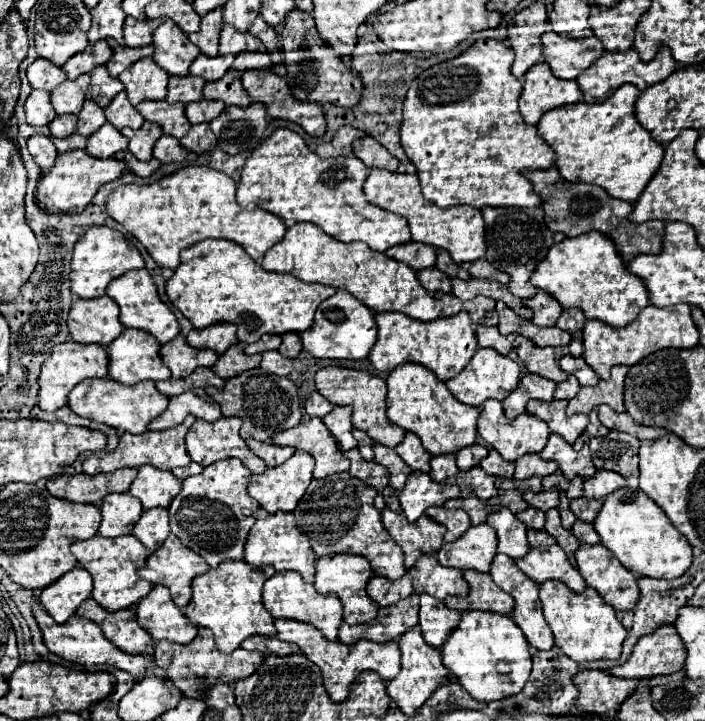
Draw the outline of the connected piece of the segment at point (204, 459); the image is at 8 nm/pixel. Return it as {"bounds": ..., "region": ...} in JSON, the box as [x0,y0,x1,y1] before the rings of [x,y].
{"bounds":[186,417,264,473],"region":[[[220,417],[214,423],[196,419],[186,433],[188,455],[202,467],[220,459],[238,457],[252,473],[264,473],[264,461],[260,461],[260,457],[256,457],[238,435],[240,425],[240,417]]]}

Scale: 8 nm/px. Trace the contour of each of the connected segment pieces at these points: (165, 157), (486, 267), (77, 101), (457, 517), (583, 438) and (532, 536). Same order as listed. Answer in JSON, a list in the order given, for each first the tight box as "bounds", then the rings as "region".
[{"bounds":[154,135,196,163],"region":[[[162,135],[154,145],[154,157],[162,163],[172,163],[172,161],[182,163],[182,161],[194,161],[196,153],[184,149],[176,137]]]},{"bounds":[470,259,510,285],"region":[[[478,259],[474,263],[470,263],[470,275],[472,277],[478,277],[478,279],[494,279],[494,281],[500,281],[502,285],[508,285],[510,283],[510,277],[508,273],[502,273],[498,269],[494,269],[486,259]]]},{"bounds":[52,75,90,115],"region":[[[80,75],[74,81],[66,79],[64,83],[60,83],[52,91],[52,105],[54,105],[56,115],[66,115],[66,113],[78,115],[86,99],[88,85],[90,85],[90,75]]]},{"bounds":[426,507,470,541],"region":[[[432,507],[426,511],[428,517],[432,517],[434,521],[446,525],[448,533],[454,537],[446,537],[444,541],[454,541],[458,539],[468,527],[470,527],[470,517],[464,509],[446,509],[446,507]]]},{"bounds":[572,409,608,451],"region":[[[592,409],[592,413],[590,413],[590,423],[588,423],[588,427],[584,429],[584,433],[578,437],[578,441],[572,445],[576,451],[584,445],[584,443],[588,443],[592,437],[598,437],[598,435],[606,435],[608,433],[608,429],[598,421],[598,411],[596,409]]]},{"bounds":[528,529,554,547],"region":[[[528,529],[528,541],[530,541],[530,547],[548,547],[554,541],[554,537],[550,537],[544,529],[536,531],[536,529]]]}]

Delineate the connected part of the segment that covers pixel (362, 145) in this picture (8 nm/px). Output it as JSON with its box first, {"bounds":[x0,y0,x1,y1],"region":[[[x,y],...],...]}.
{"bounds":[352,137,398,171],"region":[[[374,137],[356,139],[352,143],[352,149],[354,149],[356,157],[360,161],[364,161],[366,167],[380,167],[380,169],[388,169],[388,171],[398,169],[398,159],[392,157],[388,153],[388,149],[384,149],[384,145],[380,145]]]}

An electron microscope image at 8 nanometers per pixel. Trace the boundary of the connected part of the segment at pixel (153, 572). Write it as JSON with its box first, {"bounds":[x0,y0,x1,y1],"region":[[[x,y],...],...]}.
{"bounds":[140,535,208,607],"region":[[[170,535],[160,549],[152,551],[146,559],[146,567],[140,569],[140,577],[154,583],[164,585],[172,593],[172,601],[178,607],[188,605],[190,601],[190,581],[208,571],[208,563],[196,555],[192,549],[180,543],[174,535]]]}

